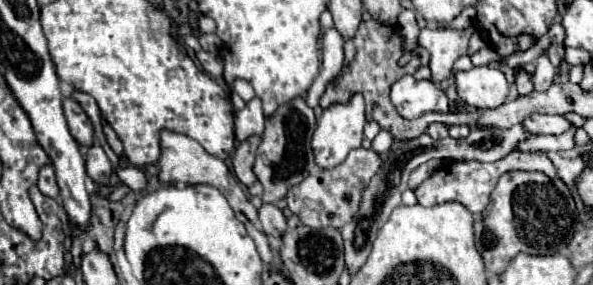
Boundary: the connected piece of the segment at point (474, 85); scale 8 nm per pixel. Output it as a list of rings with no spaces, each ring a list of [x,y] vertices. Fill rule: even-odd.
[[[472,67],[470,71],[456,71],[458,97],[478,109],[494,109],[504,103],[508,95],[506,75],[498,67]]]

